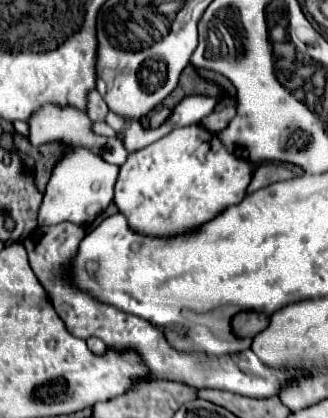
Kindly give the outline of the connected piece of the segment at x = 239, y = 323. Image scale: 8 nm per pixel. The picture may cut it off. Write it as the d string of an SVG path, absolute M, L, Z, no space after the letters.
M240 312L236 314L231 322L235 334L239 337L255 336L258 332L266 329L270 317L257 312Z

